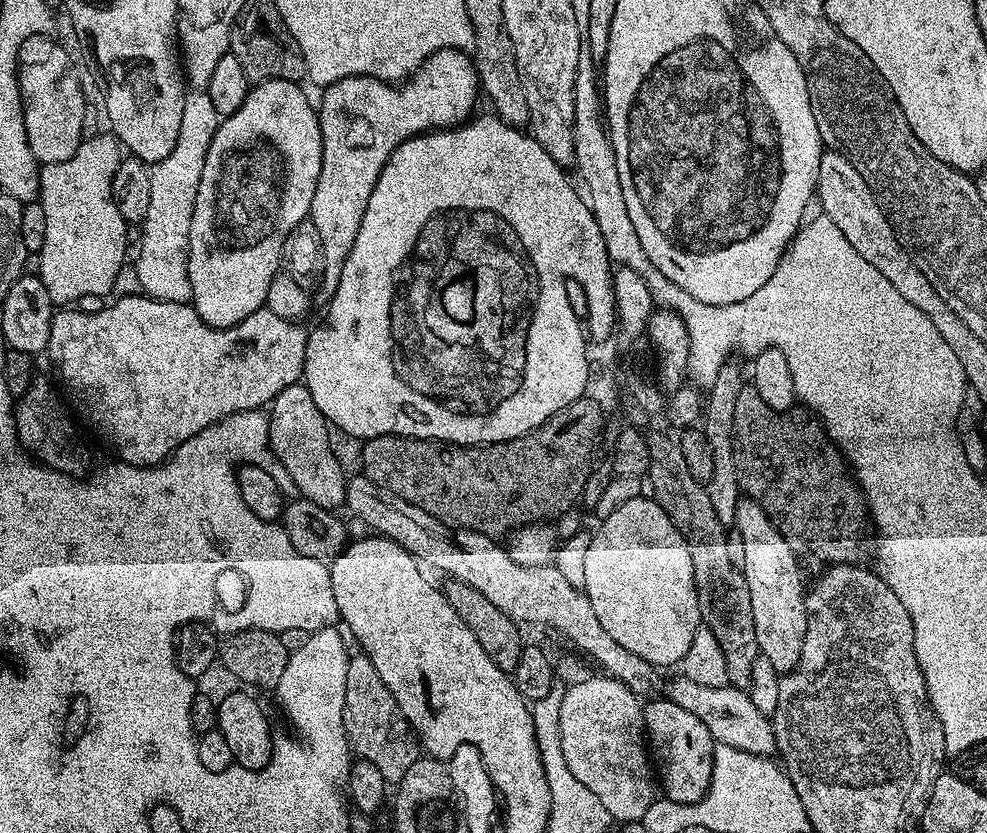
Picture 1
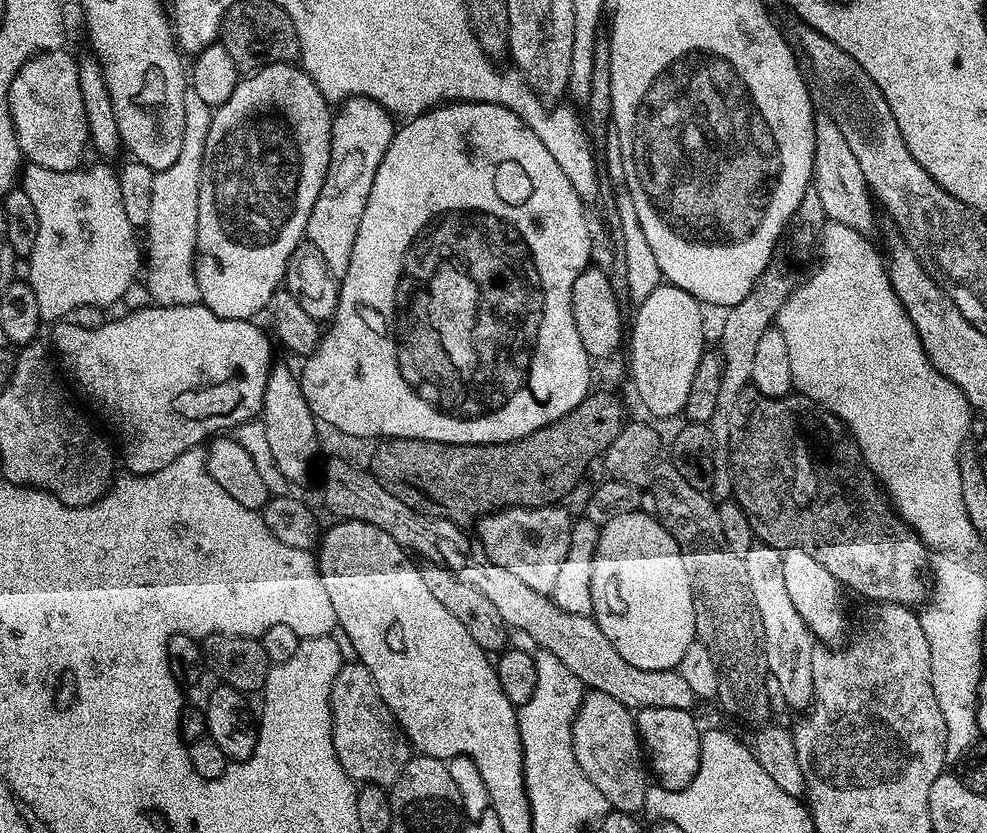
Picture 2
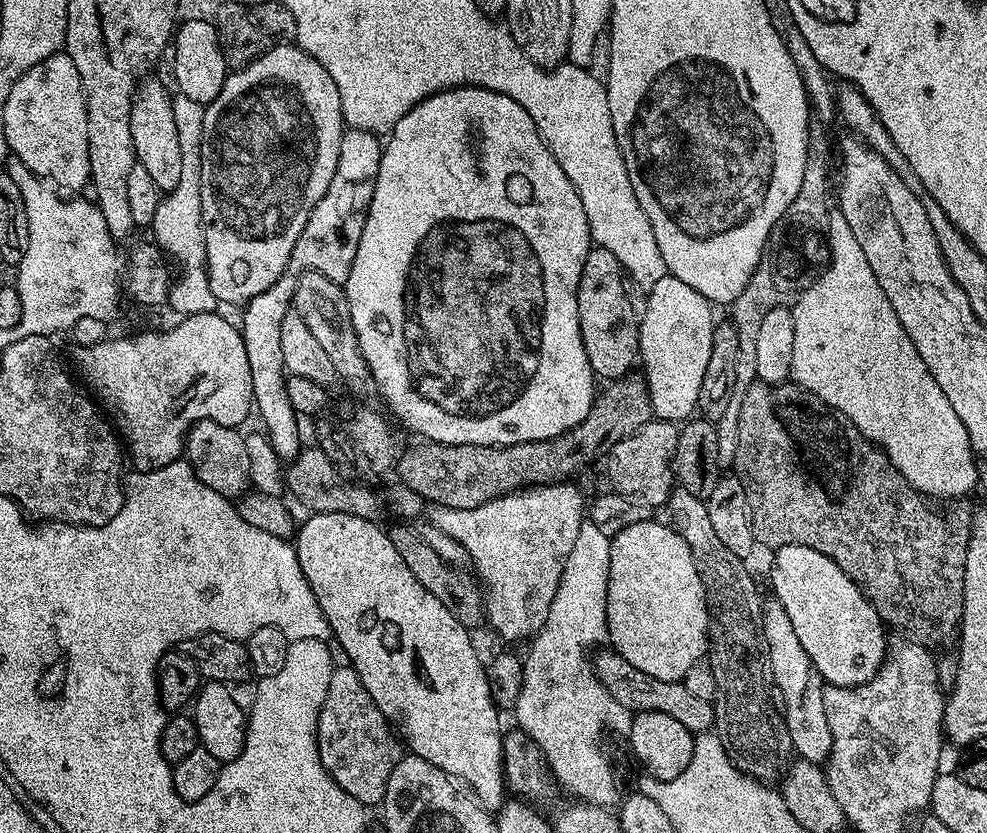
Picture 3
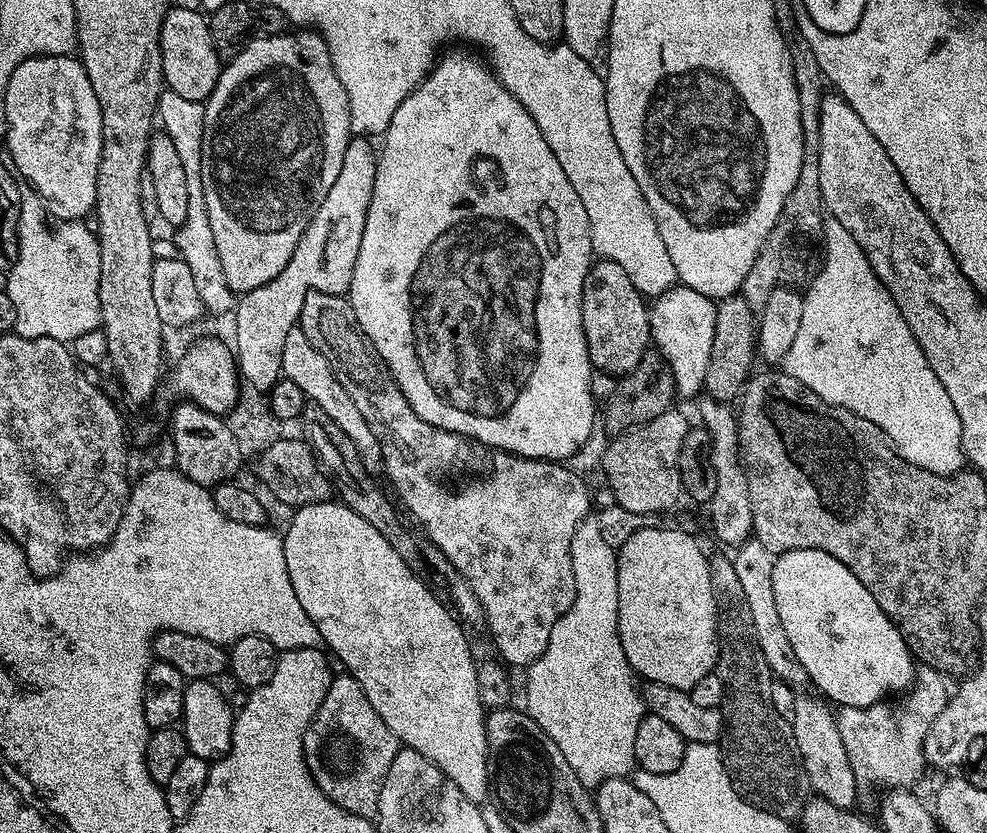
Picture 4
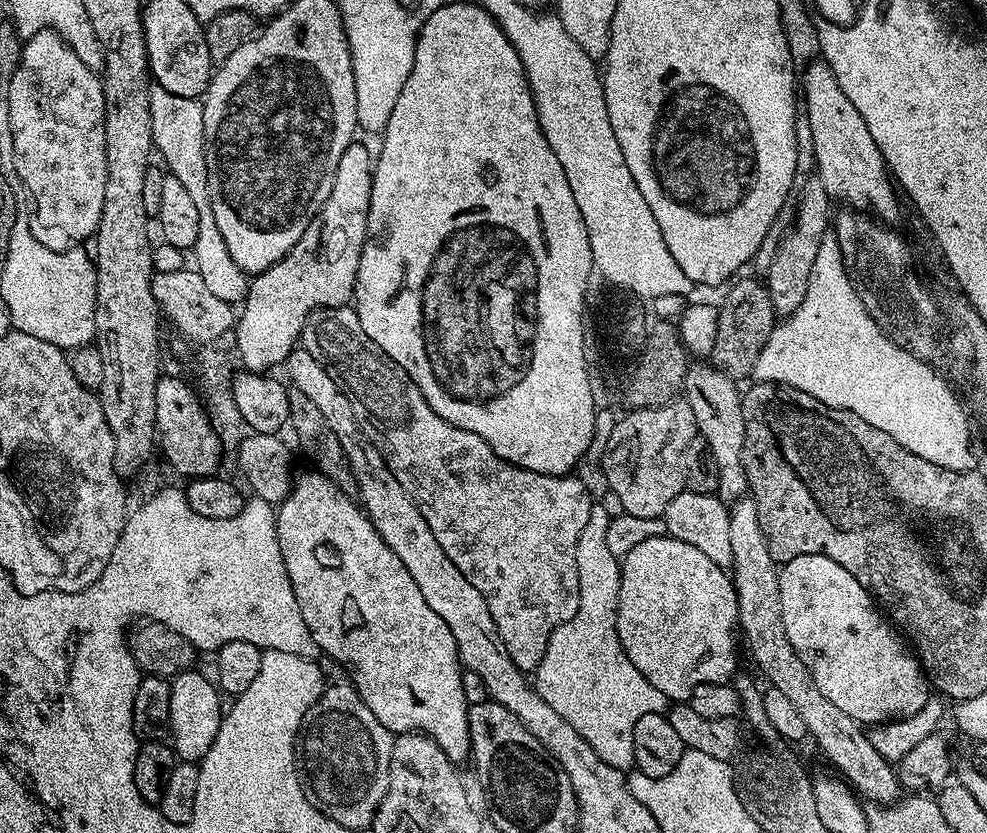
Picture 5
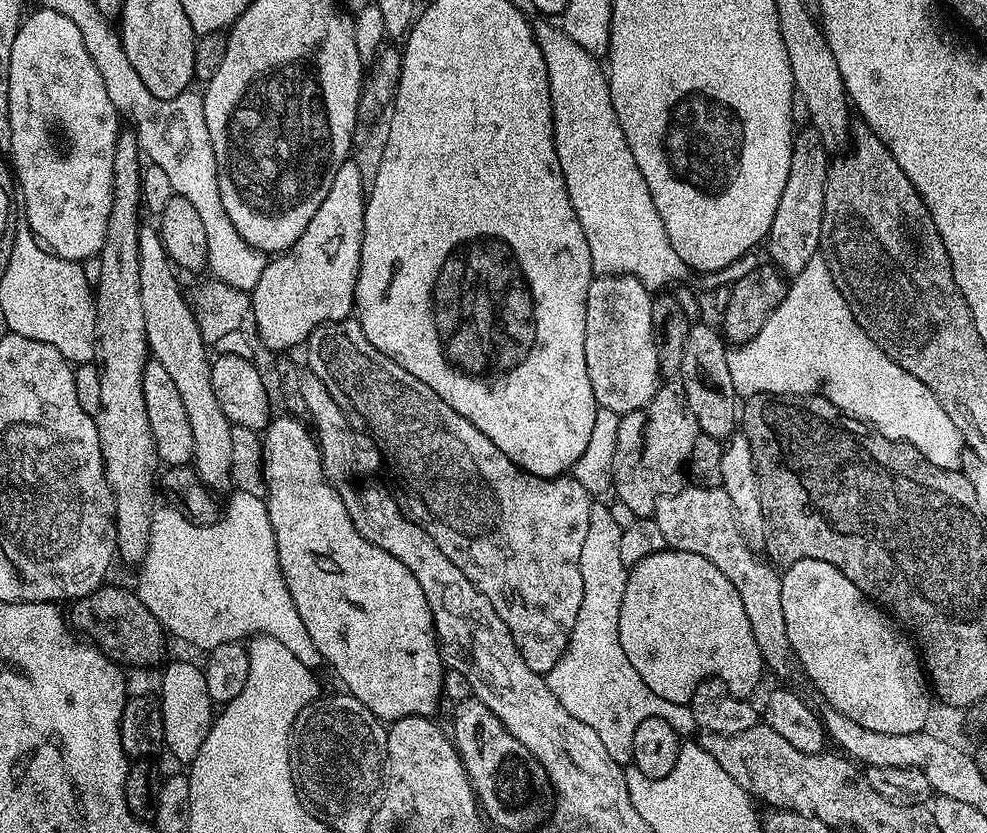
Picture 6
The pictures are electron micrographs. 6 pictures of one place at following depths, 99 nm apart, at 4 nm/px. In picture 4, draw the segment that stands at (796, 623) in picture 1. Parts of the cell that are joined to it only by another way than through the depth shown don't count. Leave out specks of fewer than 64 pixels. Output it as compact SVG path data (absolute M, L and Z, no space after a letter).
M797 695L794 716L790 721L794 730L794 742L798 742L798 754L804 763L804 776L808 779L809 789L819 799L848 810L855 805L852 803L856 800L858 787L856 771L852 769L846 746L842 746L842 734L838 734L833 711L828 710L829 705L823 699L812 696Z

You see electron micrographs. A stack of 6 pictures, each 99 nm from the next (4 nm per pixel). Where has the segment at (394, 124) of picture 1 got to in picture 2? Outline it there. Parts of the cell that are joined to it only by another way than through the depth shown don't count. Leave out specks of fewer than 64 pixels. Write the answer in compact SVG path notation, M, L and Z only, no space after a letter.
M364 96L343 101L339 108L332 118L330 166L326 170L322 190L318 190L314 210L310 210L306 240L309 244L316 244L318 250L330 254L333 276L343 278L350 266L350 254L354 254L354 238L358 238L366 198L370 198L370 184L374 182L374 174L378 174L378 166L384 161L387 144L392 141L394 117L382 105Z

